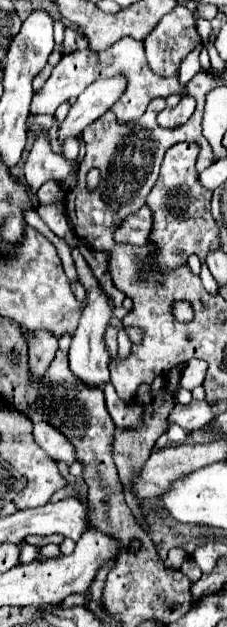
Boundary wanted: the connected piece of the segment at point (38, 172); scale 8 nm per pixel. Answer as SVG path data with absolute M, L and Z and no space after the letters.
M38 115L38 124L43 129L38 135L38 140L34 142L24 172L26 172L26 184L30 192L36 192L44 182L56 180L64 182L72 172L78 170L78 160L68 160L58 154L54 154L51 148L51 142L47 135L47 130L52 125L53 115Z

